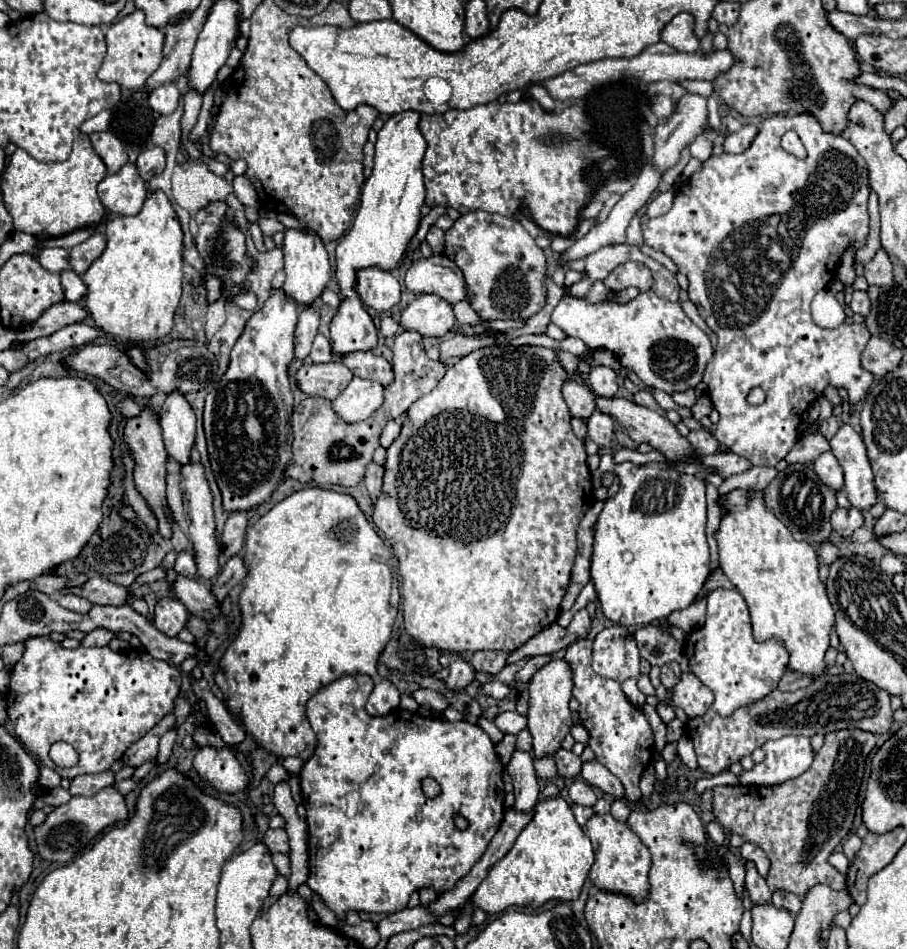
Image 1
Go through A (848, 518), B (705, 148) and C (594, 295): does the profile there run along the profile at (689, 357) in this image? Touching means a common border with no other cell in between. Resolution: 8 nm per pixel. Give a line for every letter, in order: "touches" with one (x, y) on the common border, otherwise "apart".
A: apart
B: apart
C: touches (597, 302)

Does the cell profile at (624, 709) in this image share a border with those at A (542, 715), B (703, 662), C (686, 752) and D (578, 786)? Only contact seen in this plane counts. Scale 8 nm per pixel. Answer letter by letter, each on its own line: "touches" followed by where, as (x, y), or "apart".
A: touches (571, 675)
B: apart
C: apart
D: apart

